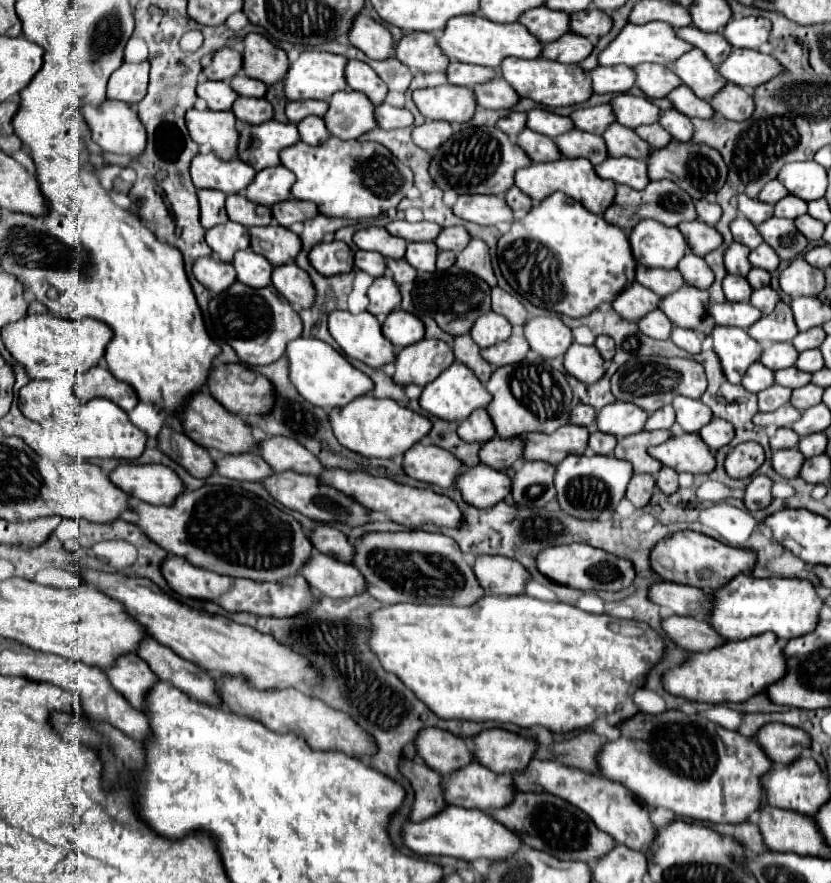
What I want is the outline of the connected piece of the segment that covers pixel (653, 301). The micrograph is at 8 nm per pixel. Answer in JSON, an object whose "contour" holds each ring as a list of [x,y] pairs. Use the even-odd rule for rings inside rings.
{"contour":[[[633,282],[629,288],[625,288],[615,300],[613,308],[617,314],[621,314],[625,320],[635,322],[637,318],[643,318],[649,314],[649,310],[655,310],[659,302],[659,296],[653,294],[649,288],[641,286],[639,282]]]}

